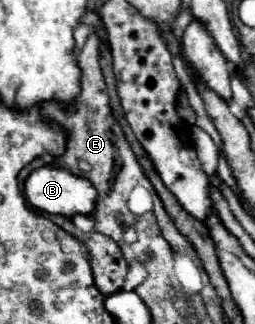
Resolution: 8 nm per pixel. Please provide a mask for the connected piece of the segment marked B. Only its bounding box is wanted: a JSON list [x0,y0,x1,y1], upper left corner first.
[25,165,97,217]

